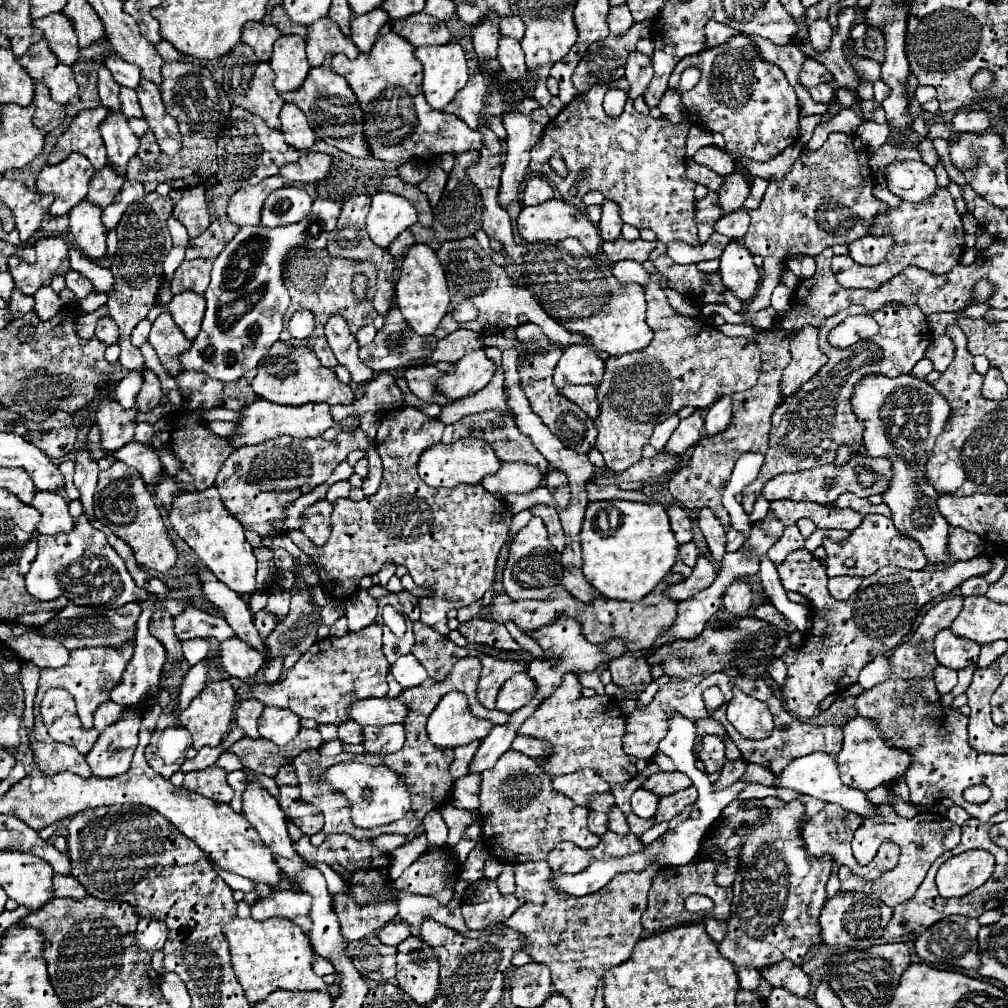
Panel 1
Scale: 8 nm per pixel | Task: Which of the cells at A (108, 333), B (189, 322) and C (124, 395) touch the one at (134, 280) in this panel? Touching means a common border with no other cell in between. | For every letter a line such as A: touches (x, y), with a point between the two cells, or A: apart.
A: touches (117, 326)
B: touches (150, 309)
C: touches (135, 370)

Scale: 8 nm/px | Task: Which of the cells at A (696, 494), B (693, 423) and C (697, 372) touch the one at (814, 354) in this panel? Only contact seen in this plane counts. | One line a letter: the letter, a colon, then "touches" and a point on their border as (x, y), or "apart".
A: touches (786, 366)
B: apart
C: apart

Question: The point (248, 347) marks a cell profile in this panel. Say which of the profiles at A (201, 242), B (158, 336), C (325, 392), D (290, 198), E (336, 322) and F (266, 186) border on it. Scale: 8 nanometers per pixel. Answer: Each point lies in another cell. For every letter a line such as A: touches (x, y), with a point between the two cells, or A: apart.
A: touches (220, 252)
B: touches (182, 354)
C: touches (266, 352)
D: touches (289, 224)
E: apart
F: touches (250, 225)

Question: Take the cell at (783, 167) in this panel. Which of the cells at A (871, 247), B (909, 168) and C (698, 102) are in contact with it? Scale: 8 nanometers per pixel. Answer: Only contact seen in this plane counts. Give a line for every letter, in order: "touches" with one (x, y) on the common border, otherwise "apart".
A: apart
B: apart
C: touches (766, 160)

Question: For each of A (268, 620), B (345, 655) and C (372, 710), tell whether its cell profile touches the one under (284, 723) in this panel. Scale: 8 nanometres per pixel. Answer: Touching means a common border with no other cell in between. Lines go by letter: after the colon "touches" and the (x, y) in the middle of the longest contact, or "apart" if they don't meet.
A: apart
B: touches (285, 708)
C: apart

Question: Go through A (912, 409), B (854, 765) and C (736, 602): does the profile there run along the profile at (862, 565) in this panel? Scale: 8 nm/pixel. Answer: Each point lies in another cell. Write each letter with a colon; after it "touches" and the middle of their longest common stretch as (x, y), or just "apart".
A: touches (910, 538)
B: apart
C: apart

